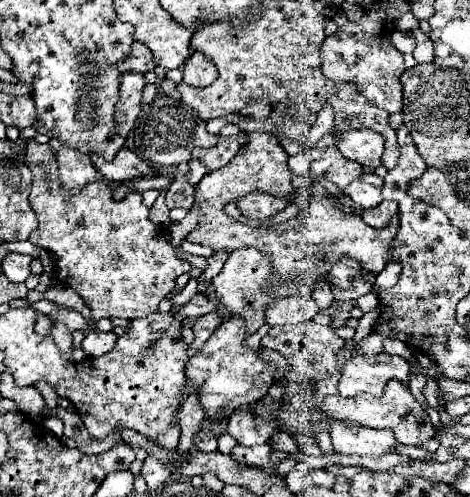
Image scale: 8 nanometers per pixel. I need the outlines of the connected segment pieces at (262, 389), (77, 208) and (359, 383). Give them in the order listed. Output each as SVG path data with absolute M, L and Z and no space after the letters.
M231 316L219 330L205 342L199 354L191 356L185 366L185 376L197 386L199 402L205 408L205 420L219 420L235 408L267 396L269 386L275 382L277 368L261 358L261 350L247 346L247 330L243 316Z
M35 140L27 142L25 162L33 172L33 188L29 194L29 204L37 214L39 222L39 228L35 230L35 234L31 234L29 240L39 248L45 248L57 256L55 258L55 266L59 270L59 274L55 274L57 280L73 288L83 300L89 302L95 320L111 316L131 320L155 312L159 302L173 290L175 278L179 274L189 272L191 266L175 256L167 232L149 220L149 208L143 206L141 192L133 190L123 200L115 200L111 184L105 178L101 178L85 184L79 194L69 194L59 184L59 166L55 150L49 144L37 144Z
M385 352L377 356L351 356L341 370L337 384L339 396L355 396L357 392L369 392L379 396L387 380L409 378L409 364L401 356L389 356Z

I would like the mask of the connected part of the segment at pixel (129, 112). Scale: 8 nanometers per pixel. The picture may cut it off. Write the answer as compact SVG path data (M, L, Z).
M123 72L119 88L119 102L115 104L115 124L121 136L127 136L141 110L141 94L145 88L145 76L137 72Z

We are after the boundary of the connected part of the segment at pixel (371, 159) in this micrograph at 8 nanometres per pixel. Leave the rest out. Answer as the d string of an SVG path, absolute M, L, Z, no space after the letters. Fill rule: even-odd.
M365 128L365 130L341 132L341 140L337 142L337 148L343 154L343 158L377 168L381 166L385 140L379 132Z

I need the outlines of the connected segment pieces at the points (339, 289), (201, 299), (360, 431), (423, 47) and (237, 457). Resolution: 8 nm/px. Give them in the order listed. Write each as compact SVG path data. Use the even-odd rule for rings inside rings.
M343 256L329 270L329 282L335 300L357 300L373 288L373 284L365 280L365 274L361 274L359 262L349 256Z
M195 294L195 298L191 298L187 302L187 306L183 306L177 314L179 318L197 318L197 316L203 316L207 312L217 312L219 306L215 300L207 298L205 294Z
M337 422L331 424L331 440L337 454L357 454L357 456L383 456L395 452L397 438L391 430L371 430L371 428L347 428Z
M409 30L407 36L411 36L417 44L415 44L415 50L413 50L413 58L419 62L419 64L427 64L431 62L433 58L433 44L429 40L429 36L425 36L421 30Z
M269 444L263 446L253 446L253 448L245 448L245 446L235 446L231 450L231 458L239 464L253 464L259 466L263 472L267 474L277 474L277 464L271 460L271 452L273 448Z

